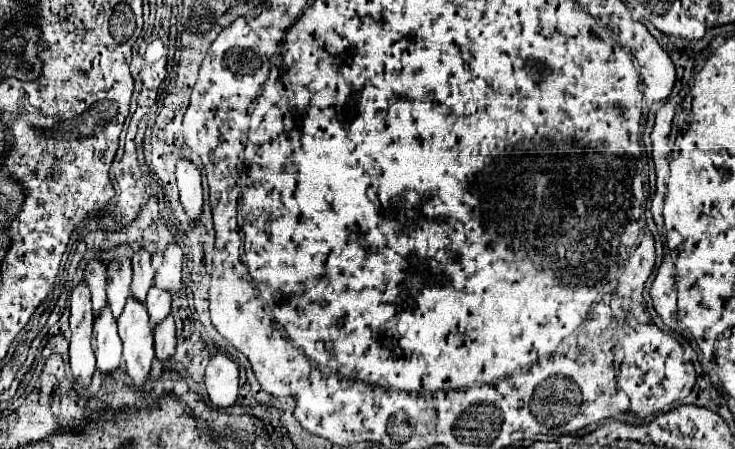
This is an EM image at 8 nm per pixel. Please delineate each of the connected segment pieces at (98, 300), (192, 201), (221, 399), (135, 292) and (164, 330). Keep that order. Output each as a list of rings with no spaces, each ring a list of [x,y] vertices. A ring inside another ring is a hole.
[[[97,260],[89,262],[85,268],[85,284],[91,290],[91,298],[93,298],[93,312],[95,316],[101,314],[103,306],[107,306],[107,296],[105,296],[105,266]]]
[[[187,160],[177,162],[177,184],[181,192],[181,206],[185,214],[199,222],[203,212],[203,196],[201,196],[201,172]]]
[[[211,356],[205,372],[205,388],[213,408],[231,408],[239,396],[239,370],[227,356]]]
[[[139,250],[133,258],[133,282],[131,282],[131,296],[139,302],[145,302],[149,288],[153,286],[153,268],[151,268],[151,254],[147,250]]]
[[[169,316],[155,328],[155,354],[157,354],[157,360],[161,360],[161,362],[169,360],[175,354],[175,344],[177,344],[175,322],[173,322],[173,316]]]

